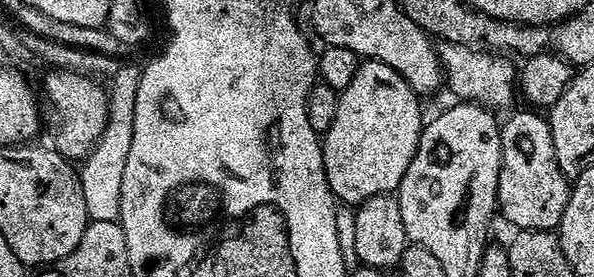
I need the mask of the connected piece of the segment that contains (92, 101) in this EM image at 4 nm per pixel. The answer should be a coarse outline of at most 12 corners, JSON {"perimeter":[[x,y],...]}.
{"perimeter":[[51,71],[53,146],[82,161],[107,120],[104,84]]}

